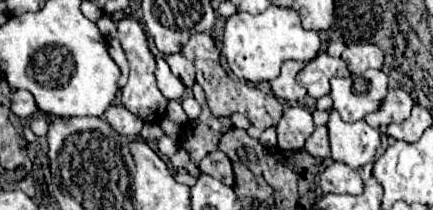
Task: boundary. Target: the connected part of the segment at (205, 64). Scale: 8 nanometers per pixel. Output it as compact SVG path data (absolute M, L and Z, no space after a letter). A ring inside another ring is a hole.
M209 33L191 35L189 43L182 48L181 53L187 59L193 59L193 63L197 67L199 83L205 89L207 105L215 117L229 117L231 113L243 113L249 117L251 125L259 127L261 131L267 127L275 127L275 123L281 119L283 111L281 111L281 103L277 101L277 97L273 97L271 93L263 93L257 87L249 87L247 83L235 81L227 75L227 71L219 63L219 49L215 47L215 41L211 39Z

